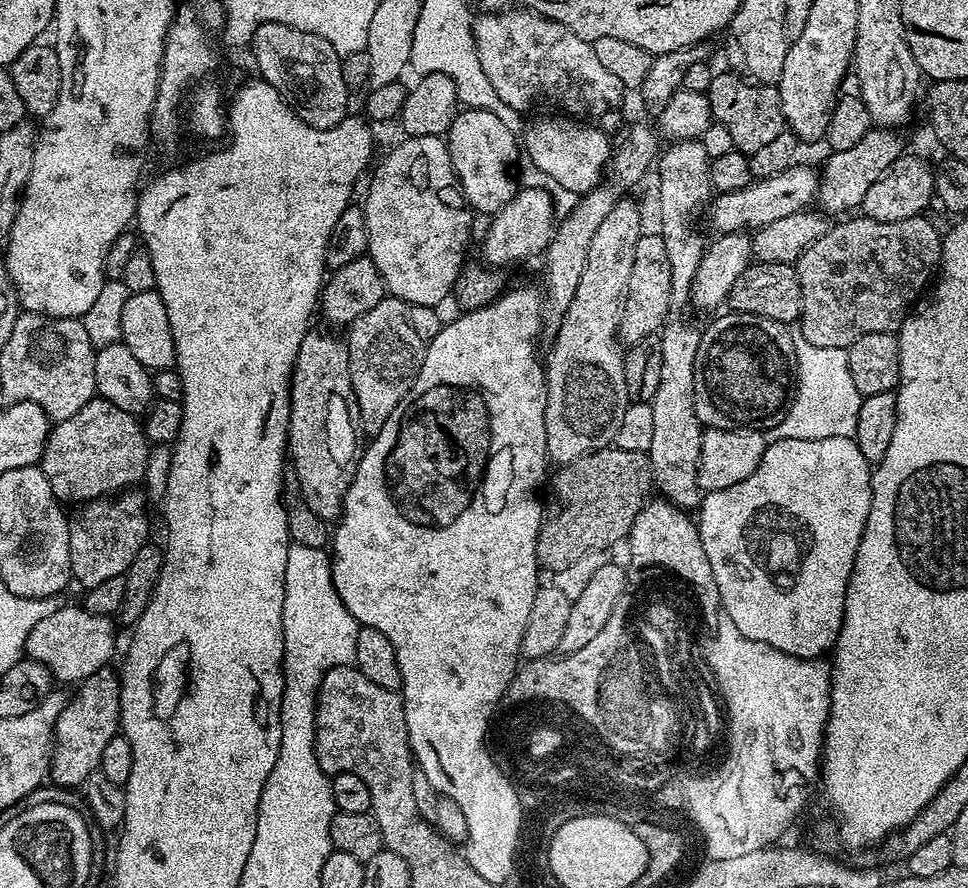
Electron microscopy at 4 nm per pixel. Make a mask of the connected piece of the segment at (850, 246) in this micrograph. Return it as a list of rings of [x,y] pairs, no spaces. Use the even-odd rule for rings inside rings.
[[[921,214],[914,218],[902,218],[902,222],[874,222],[867,218],[859,218],[860,220],[848,220],[852,218],[844,218],[840,225],[829,227],[828,233],[822,238],[818,238],[818,242],[814,242],[809,246],[802,255],[796,259],[794,265],[798,274],[798,286],[802,288],[802,310],[798,321],[799,335],[806,338],[806,342],[811,342],[813,346],[834,346],[835,348],[848,349],[852,343],[858,338],[862,338],[862,334],[882,334],[890,332],[899,333],[904,319],[907,318],[910,309],[921,299],[924,287],[929,287],[930,281],[933,279],[934,273],[937,271],[940,262],[940,246],[942,243],[942,233],[935,228],[931,219],[927,215]]]

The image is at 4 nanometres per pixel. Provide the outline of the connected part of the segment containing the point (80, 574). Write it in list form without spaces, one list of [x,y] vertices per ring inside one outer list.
[[[125,490],[119,493],[119,495],[117,495],[115,498],[90,500],[87,504],[75,509],[76,517],[73,515],[68,521],[68,529],[70,530],[70,566],[72,567],[72,580],[75,581],[75,583],[80,583],[82,586],[81,589],[87,590],[89,588],[93,588],[94,586],[98,586],[98,582],[106,582],[108,579],[114,578],[115,576],[123,576],[124,572],[130,566],[130,562],[134,562],[134,554],[138,554],[138,550],[142,550],[142,546],[149,539],[149,536],[148,516],[146,513],[144,513],[145,497],[143,495],[141,496],[142,497],[136,493],[136,490]]]

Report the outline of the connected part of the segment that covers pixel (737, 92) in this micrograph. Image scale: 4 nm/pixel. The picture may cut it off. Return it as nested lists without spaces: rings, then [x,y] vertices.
[[[731,70],[723,71],[717,71],[713,75],[706,93],[713,121],[730,130],[730,134],[734,137],[735,151],[751,154],[762,146],[769,145],[786,130],[779,87],[755,83],[737,76]]]

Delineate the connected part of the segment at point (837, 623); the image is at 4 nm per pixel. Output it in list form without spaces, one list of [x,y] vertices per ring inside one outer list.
[[[786,438],[785,440],[771,441],[765,447],[762,454],[762,462],[758,462],[758,466],[754,470],[754,474],[750,474],[750,478],[742,478],[742,482],[738,482],[734,486],[726,486],[726,490],[714,490],[713,492],[703,493],[700,506],[698,509],[698,525],[702,540],[702,547],[706,550],[706,555],[710,560],[710,567],[714,572],[714,580],[718,584],[718,594],[720,595],[720,608],[723,615],[730,621],[734,622],[734,626],[738,626],[738,630],[742,634],[746,634],[746,638],[754,638],[754,642],[766,642],[770,646],[774,646],[774,650],[782,650],[791,656],[797,656],[803,660],[815,660],[823,657],[835,645],[840,627],[844,621],[844,603],[846,602],[846,590],[850,582],[850,574],[854,570],[854,558],[858,554],[858,542],[862,542],[862,534],[866,526],[866,518],[870,514],[870,498],[872,497],[872,468],[868,460],[862,458],[862,450],[858,450],[855,439],[852,438]]]

